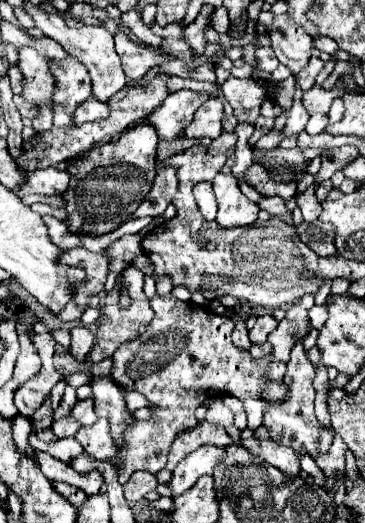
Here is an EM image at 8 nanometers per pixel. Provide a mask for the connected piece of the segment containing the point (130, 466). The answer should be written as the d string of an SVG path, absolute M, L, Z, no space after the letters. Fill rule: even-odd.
M154 296L150 306L154 318L146 332L124 342L112 356L112 378L122 386L122 390L140 392L152 402L150 418L146 422L134 422L124 432L120 452L122 464L118 468L120 484L126 484L136 470L148 470L152 474L162 470L174 438L184 426L194 426L198 422L194 408L204 404L210 396L236 396L246 408L248 428L256 430L264 416L260 404L264 378L282 380L286 374L286 364L272 358L252 358L248 350L232 344L232 316L216 314L194 302L180 302L172 296Z

